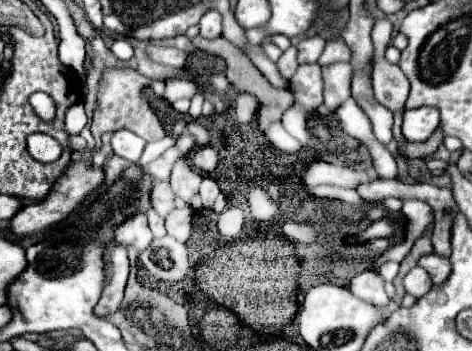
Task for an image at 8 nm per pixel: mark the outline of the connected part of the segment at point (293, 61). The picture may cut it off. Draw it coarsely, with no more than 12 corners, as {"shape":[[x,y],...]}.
{"shape":[[289,47],[277,67],[283,77],[291,79],[297,71],[297,49]]}

